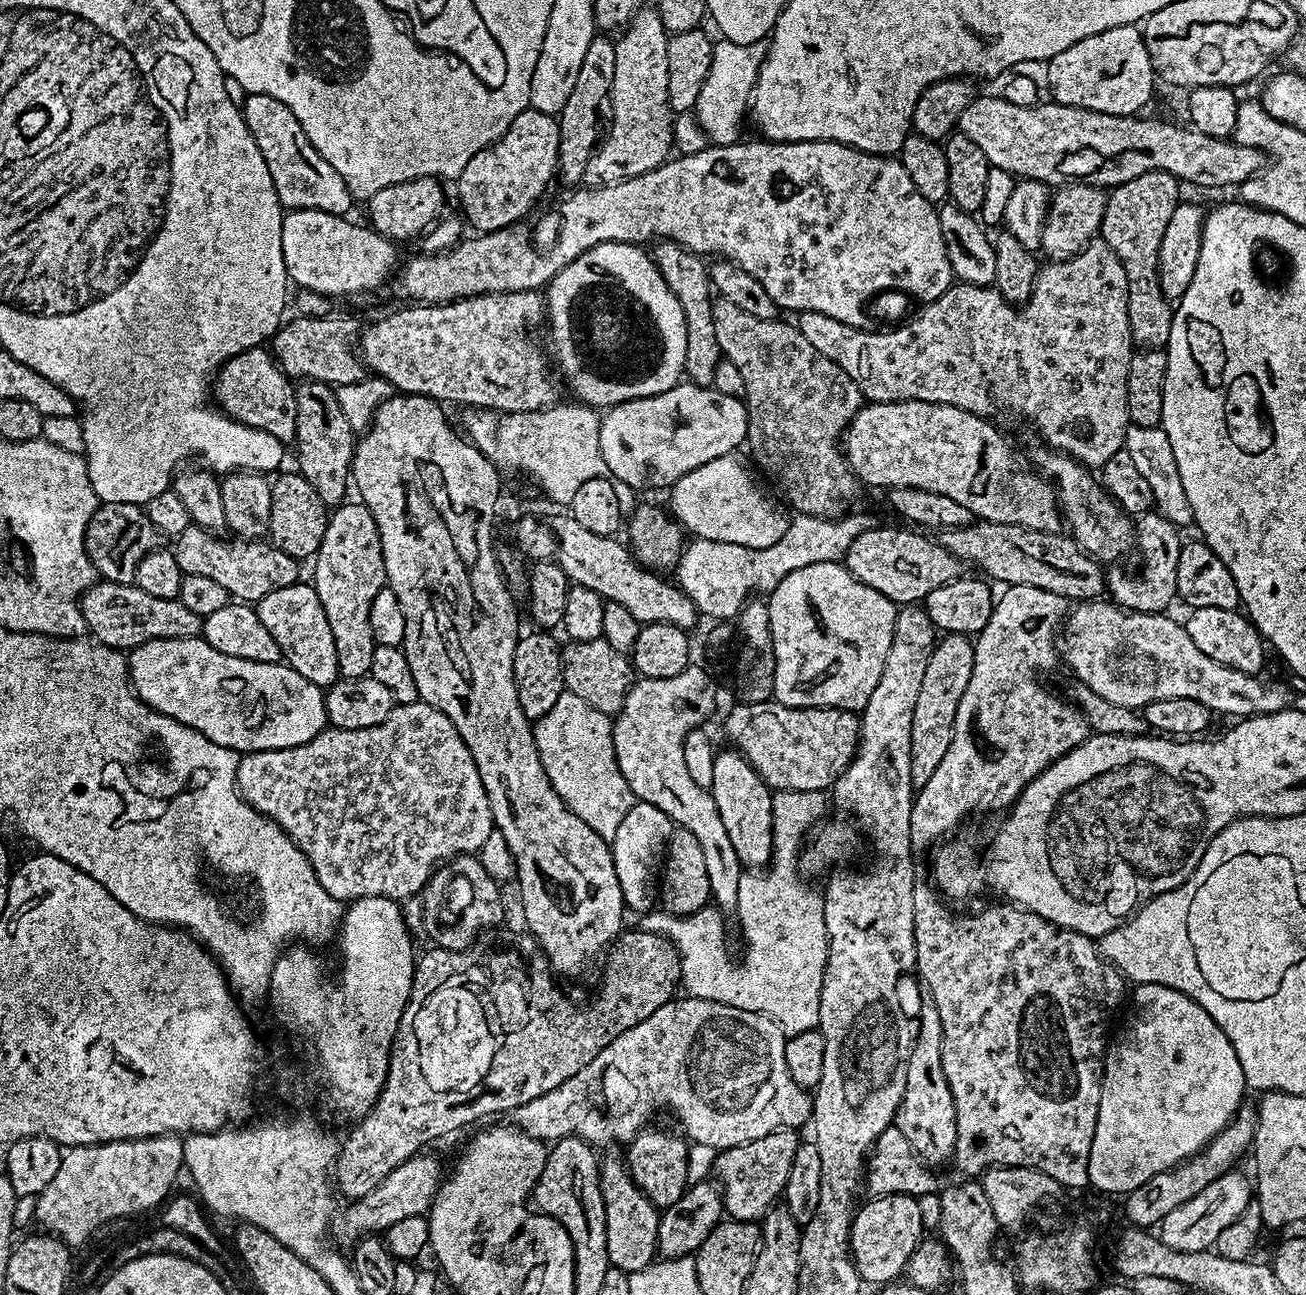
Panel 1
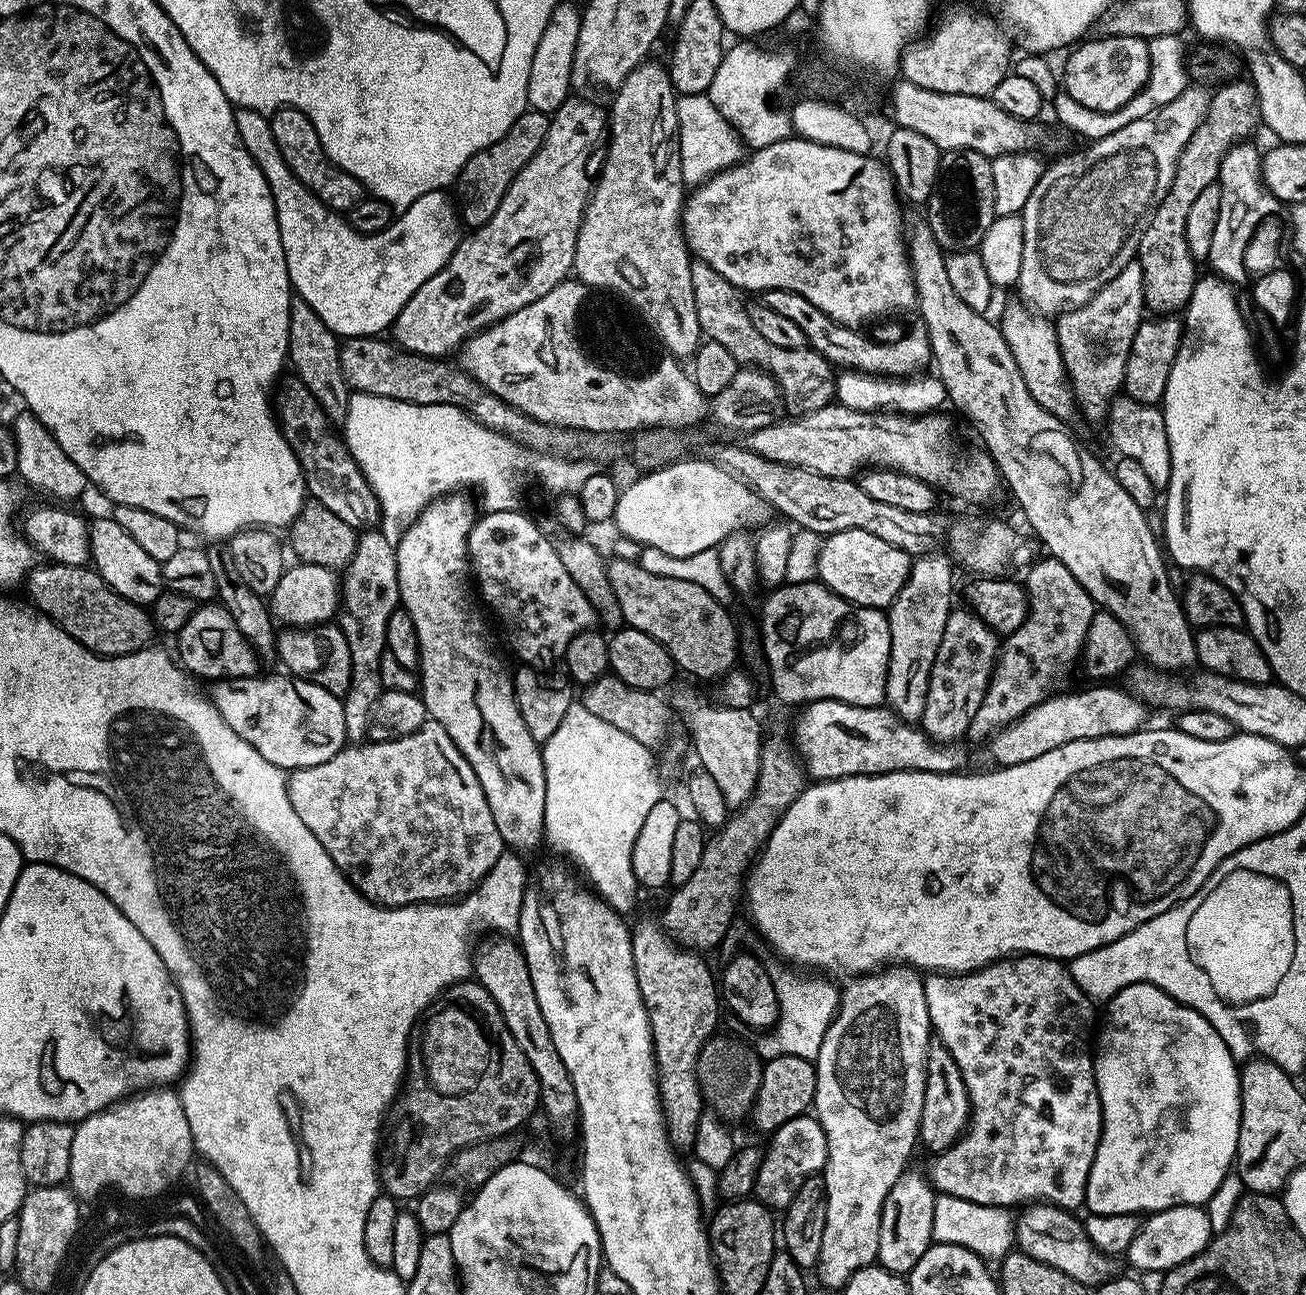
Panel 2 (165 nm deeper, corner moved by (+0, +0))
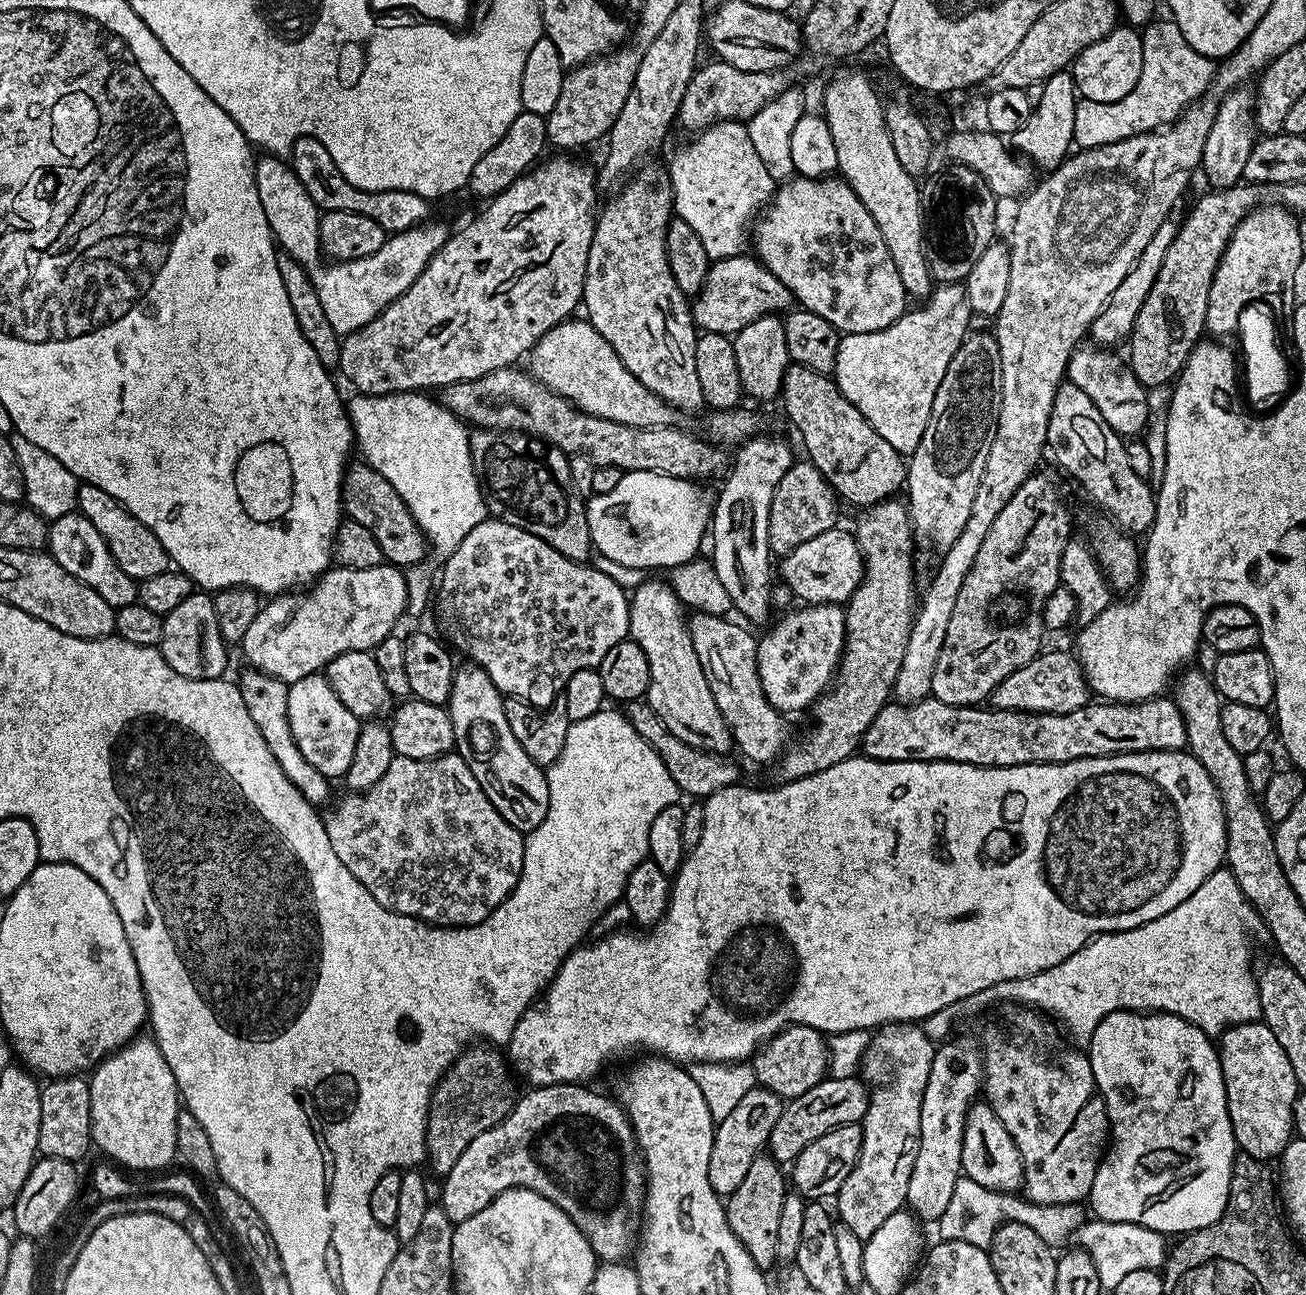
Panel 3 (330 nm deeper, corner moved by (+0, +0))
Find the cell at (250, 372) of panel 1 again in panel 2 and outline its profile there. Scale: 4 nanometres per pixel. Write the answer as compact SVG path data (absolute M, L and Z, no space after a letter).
M281 379L274 392L274 411L281 432L304 472L304 487L311 499L317 500L326 510L338 514L342 522L357 530L372 530L381 523L380 503L372 487L366 482L358 462L350 454L343 435L328 419L326 410L318 406L318 398L306 390L298 379Z

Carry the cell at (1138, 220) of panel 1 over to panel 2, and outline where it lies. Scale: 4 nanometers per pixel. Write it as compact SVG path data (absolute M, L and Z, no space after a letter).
M1232 78L1219 85L1210 98L1210 106L1206 110L1206 118L1190 134L1190 142L1182 150L1178 158L1178 166L1174 170L1174 182L1162 198L1162 202L1154 210L1150 222L1140 239L1138 259L1142 266L1144 279L1144 307L1152 314L1176 314L1188 307L1194 294L1194 286L1198 279L1198 262L1190 254L1190 246L1186 246L1186 218L1198 194L1206 190L1206 186L1217 183L1222 158L1236 144L1243 144L1256 132L1256 124L1261 123L1260 105L1256 103L1256 87L1251 79Z

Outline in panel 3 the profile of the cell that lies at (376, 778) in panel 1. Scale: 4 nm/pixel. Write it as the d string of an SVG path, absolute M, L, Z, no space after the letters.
M458 754L439 756L429 760L396 755L390 762L386 774L382 774L382 778L374 782L374 786L370 786L364 792L344 794L344 797L337 802L336 809L329 816L323 817L323 822L326 826L326 834L330 834L330 846L334 846L334 854L338 854L338 862L342 862L342 866L346 866L346 870L350 870L350 874L354 874L354 878L358 878L358 882L362 882L362 886L366 886L366 890L370 890L370 894L378 898L383 908L412 916L416 920L424 920L428 924L435 924L441 928L468 928L471 924L482 922L515 890L524 869L522 858L524 857L525 833L510 826L510 822L506 822L506 818L498 814L490 798L486 798L482 786L478 786L478 778L470 774L470 766L466 766L466 762Z

